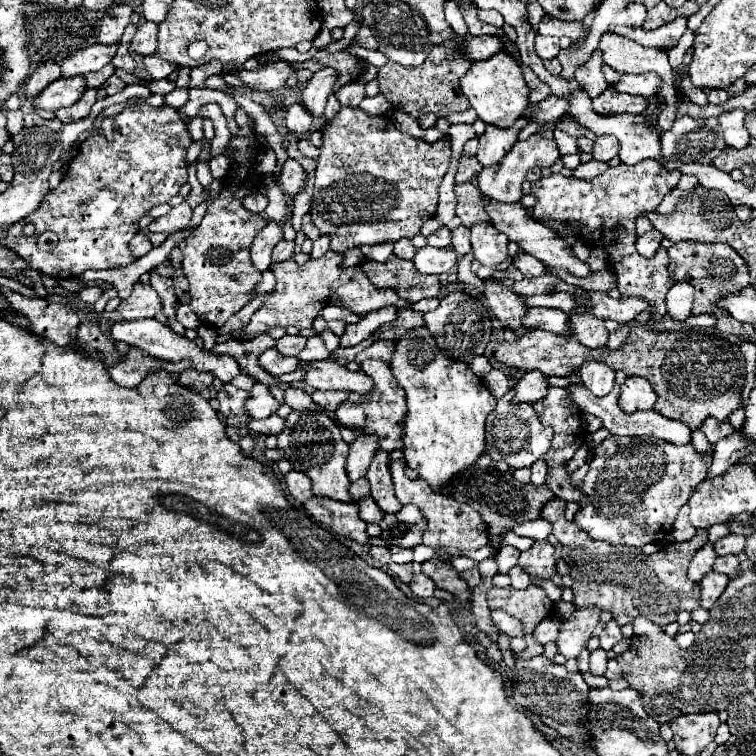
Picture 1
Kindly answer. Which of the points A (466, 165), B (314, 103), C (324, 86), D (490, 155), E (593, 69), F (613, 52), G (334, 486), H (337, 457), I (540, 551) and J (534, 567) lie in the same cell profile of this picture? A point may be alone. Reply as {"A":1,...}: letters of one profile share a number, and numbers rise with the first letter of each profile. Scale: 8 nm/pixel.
{"A":1,"B":2,"C":2,"D":3,"E":4,"F":5,"G":6,"H":6,"I":7,"J":7}

